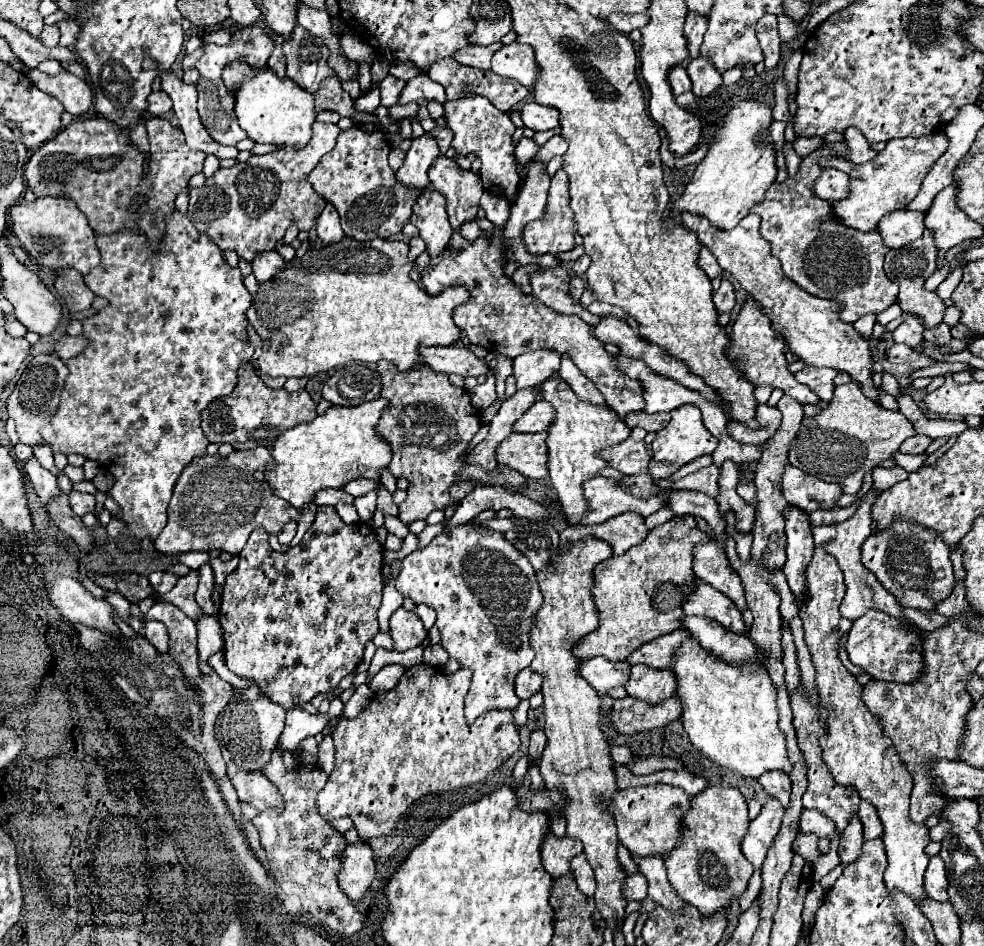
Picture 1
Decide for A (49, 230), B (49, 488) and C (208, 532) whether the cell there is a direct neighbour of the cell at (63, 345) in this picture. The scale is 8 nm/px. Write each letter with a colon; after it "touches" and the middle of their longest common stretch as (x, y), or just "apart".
A: apart
B: apart
C: apart

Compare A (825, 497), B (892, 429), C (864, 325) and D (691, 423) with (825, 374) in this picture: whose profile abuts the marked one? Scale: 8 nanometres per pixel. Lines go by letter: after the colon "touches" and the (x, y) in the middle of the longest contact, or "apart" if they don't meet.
A: apart
B: touches (832, 392)
C: apart
D: apart

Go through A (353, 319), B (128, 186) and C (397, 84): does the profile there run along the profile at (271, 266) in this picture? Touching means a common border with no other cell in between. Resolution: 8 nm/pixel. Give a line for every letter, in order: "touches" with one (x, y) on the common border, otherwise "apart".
A: touches (276, 277)
B: apart
C: apart

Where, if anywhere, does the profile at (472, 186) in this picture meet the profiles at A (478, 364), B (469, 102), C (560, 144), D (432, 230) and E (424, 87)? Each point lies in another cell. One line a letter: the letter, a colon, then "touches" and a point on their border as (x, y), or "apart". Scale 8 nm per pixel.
A: apart
B: touches (481, 181)
C: apart
D: touches (446, 205)
E: apart

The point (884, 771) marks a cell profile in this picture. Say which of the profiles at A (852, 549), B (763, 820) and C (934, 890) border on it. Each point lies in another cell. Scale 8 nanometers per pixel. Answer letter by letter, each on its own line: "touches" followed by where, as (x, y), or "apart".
A: touches (843, 578)
B: apart
C: touches (923, 879)

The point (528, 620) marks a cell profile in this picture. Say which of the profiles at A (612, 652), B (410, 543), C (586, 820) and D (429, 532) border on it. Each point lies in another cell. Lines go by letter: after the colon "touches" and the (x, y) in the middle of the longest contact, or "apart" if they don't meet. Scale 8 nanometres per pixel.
A: apart
B: touches (409, 553)
C: touches (536, 618)
D: touches (430, 541)

